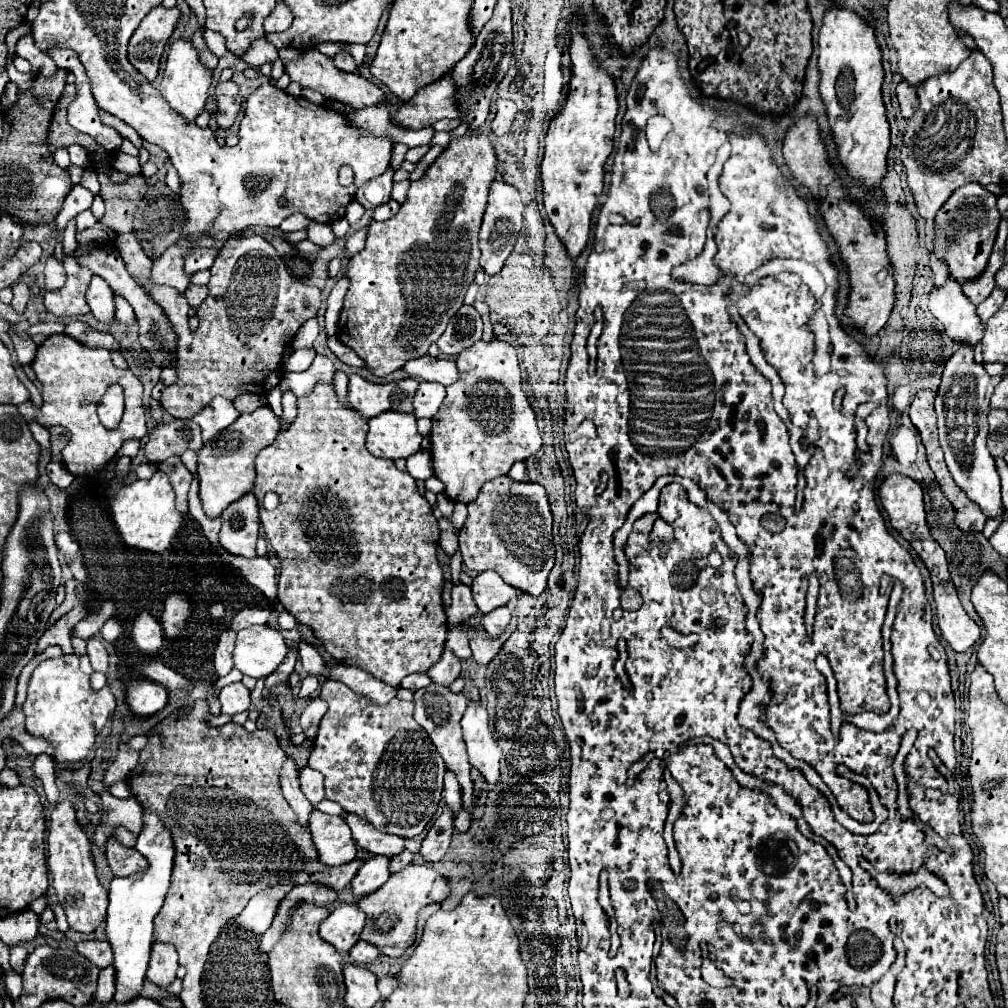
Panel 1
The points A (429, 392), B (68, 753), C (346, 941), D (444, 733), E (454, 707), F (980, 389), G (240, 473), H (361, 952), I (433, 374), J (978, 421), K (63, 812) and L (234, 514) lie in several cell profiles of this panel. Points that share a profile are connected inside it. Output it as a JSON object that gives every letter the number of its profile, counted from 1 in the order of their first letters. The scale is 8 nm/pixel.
{"A":1,"B":2,"C":3,"D":4,"E":4,"F":5,"G":6,"H":7,"I":8,"J":5,"K":9,"L":10}

